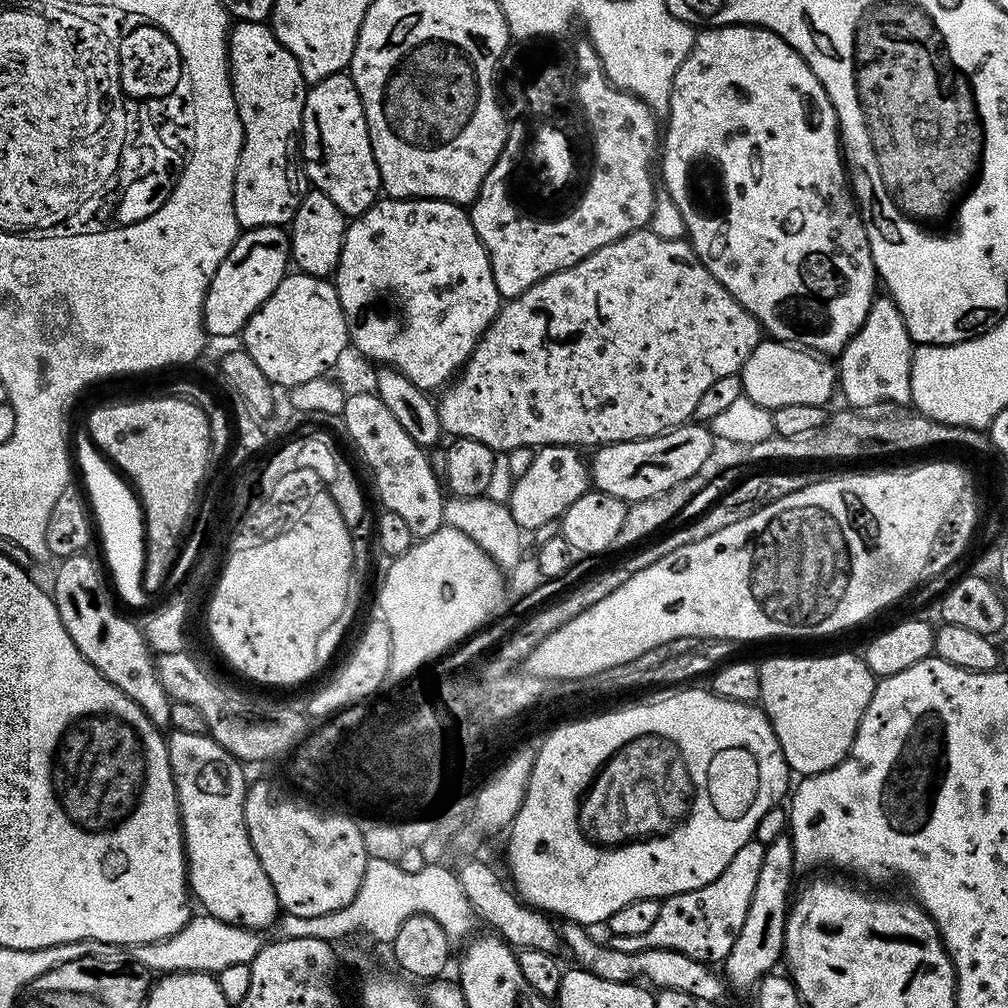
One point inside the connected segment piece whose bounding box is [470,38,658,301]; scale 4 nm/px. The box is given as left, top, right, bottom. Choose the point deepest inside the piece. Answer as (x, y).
(535, 215)

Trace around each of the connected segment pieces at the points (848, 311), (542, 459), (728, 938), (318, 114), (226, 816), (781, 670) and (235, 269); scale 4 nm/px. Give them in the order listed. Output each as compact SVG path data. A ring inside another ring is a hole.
M725 24L722 28L705 27L703 30L696 32L696 40L692 44L692 49L686 58L686 62L682 62L682 66L678 66L678 74L674 74L674 86L672 87L672 97L670 98L670 106L666 113L666 119L668 119L668 133L665 136L663 133L662 136L662 159L658 164L659 171L660 168L664 171L664 184L662 184L662 188L663 191L670 194L674 206L678 206L678 210L682 213L682 222L684 223L684 231L687 239L690 241L694 251L698 254L700 261L706 266L706 270L710 270L710 274L714 274L714 278L718 278L718 282L722 282L722 286L726 286L726 290L730 290L730 294L734 299L758 321L761 329L771 339L780 340L784 344L794 344L798 348L807 348L809 352L815 352L825 358L832 358L841 353L850 340L860 332L860 327L866 322L866 318L870 314L872 302L878 296L878 292L876 292L876 284L878 288L878 277L876 275L872 251L868 245L868 235L864 229L864 218L860 215L856 197L852 191L850 177L846 171L846 161L842 155L840 134L836 123L836 111L830 102L830 98L826 94L826 90L822 86L822 82L818 82L814 70L810 70L808 63L777 32L771 32L765 28L756 28L753 24Z
M550 444L537 451L526 474L515 477L506 505L520 529L535 530L551 520L559 521L567 508L590 488L590 468L579 451L562 444Z
M753 838L734 854L730 866L706 886L682 894L667 897L658 910L658 919L646 934L633 936L612 936L611 947L623 952L641 952L644 948L665 948L686 954L692 960L723 962L728 957L742 922L746 922L746 910L750 910L750 898L758 883L758 873L762 867L764 845Z
M347 71L330 74L330 78L308 88L300 123L300 152L307 183L309 180L315 191L326 194L344 217L360 216L381 195L378 162L374 162L362 98Z
M172 730L167 733L166 739L170 770L180 803L180 824L184 828L184 855L191 895L200 899L200 904L204 907L201 909L207 915L227 924L241 924L243 928L253 930L265 930L271 924L273 927L282 909L274 894L274 886L270 886L270 878L266 878L266 870L262 870L262 862L258 862L258 854L254 854L254 846L244 821L246 783L244 784L244 772L240 769L243 768L241 761L209 734L199 736Z
M836 652L833 656L772 656L765 664L759 665L760 670L760 699L758 701L759 707L764 709L764 713L768 716L770 726L774 730L774 734L780 743L782 754L786 758L789 769L793 773L800 772L801 777L813 776L819 772L825 772L835 766L841 764L844 757L848 755L852 748L852 743L856 737L856 731L860 725L860 719L864 716L866 706L870 706L870 698L876 689L877 677L872 675L868 668L868 663L865 662L859 655L851 656L848 652Z
M262 226L241 231L234 246L218 266L204 299L204 331L212 336L236 336L244 331L246 322L278 290L278 282L290 271L292 246L283 227Z

